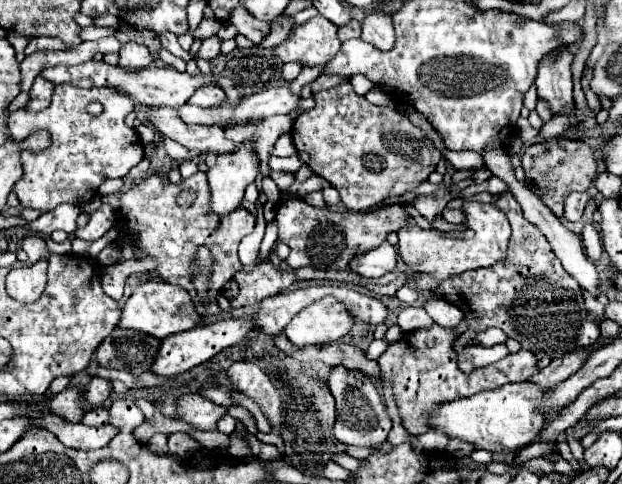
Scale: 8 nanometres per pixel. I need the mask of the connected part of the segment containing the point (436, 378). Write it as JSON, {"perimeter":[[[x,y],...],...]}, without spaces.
{"perimeter":[[[434,323],[432,329],[412,331],[406,337],[402,337],[402,341],[390,343],[378,359],[382,379],[394,383],[394,401],[398,403],[402,425],[412,435],[428,431],[428,427],[422,423],[422,411],[426,411],[430,403],[444,403],[446,399],[470,397],[486,389],[498,389],[506,383],[526,381],[538,371],[538,361],[532,355],[532,351],[520,349],[516,355],[508,355],[498,363],[474,369],[472,373],[462,373],[456,365],[456,353],[452,351],[452,343],[454,335],[448,329]]]}

